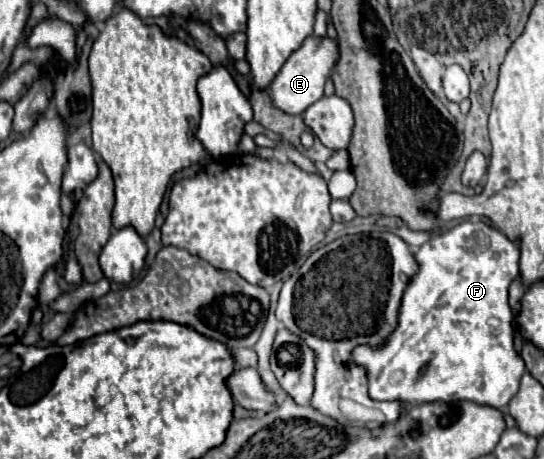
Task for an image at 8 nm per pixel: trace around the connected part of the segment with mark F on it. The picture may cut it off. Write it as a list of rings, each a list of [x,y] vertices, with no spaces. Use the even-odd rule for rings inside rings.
[[[467,219],[415,249],[415,259],[419,263],[419,271],[403,293],[399,325],[391,333],[389,341],[379,349],[371,349],[367,345],[353,349],[351,361],[367,369],[369,397],[379,401],[401,399],[409,405],[469,399],[497,409],[507,407],[525,373],[525,361],[515,351],[513,313],[507,301],[509,285],[519,275],[519,241],[511,241],[493,225]],[[425,363],[427,371],[419,377],[419,367]]]

